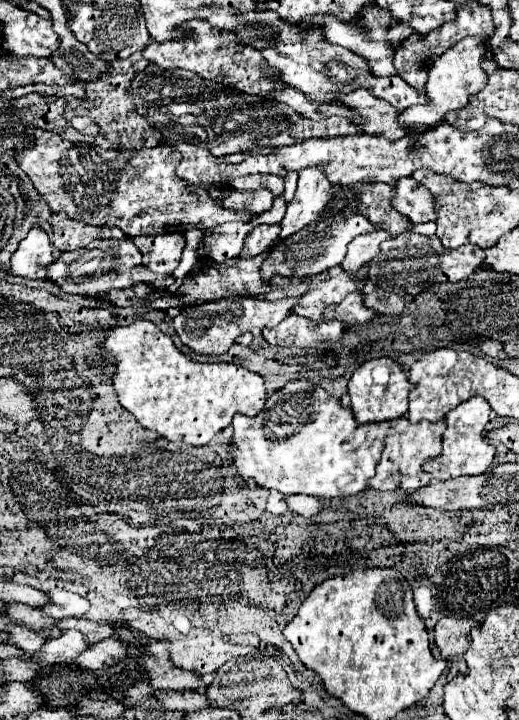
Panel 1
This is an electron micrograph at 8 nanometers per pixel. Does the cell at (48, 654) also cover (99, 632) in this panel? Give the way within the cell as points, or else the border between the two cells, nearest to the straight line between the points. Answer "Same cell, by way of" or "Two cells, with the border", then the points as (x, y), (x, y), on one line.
Two cells, with the border (62, 632), (73, 629), (79, 630), (83, 634), (84, 640), (89, 645)

